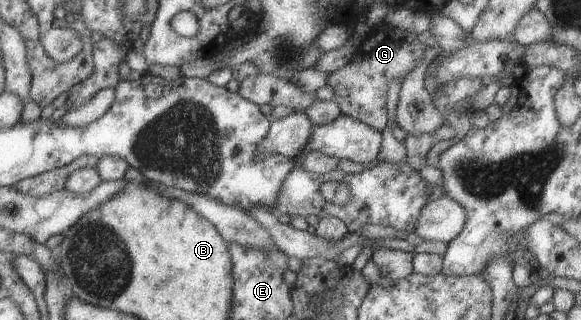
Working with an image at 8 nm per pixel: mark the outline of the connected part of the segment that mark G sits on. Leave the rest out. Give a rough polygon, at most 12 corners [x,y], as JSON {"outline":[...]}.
{"outline":[[380,22],[328,75],[342,113],[382,132],[388,84],[426,48]]}

